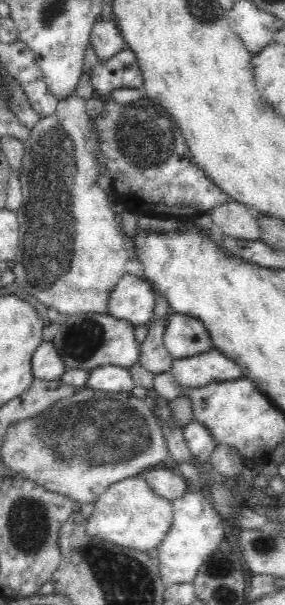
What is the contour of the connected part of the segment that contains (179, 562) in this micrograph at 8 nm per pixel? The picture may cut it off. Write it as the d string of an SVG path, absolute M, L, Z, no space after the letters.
M189 488L182 497L171 501L174 512L173 524L167 536L159 544L160 574L168 584L191 583L197 577L205 559L219 550L225 539L225 527L215 512L211 501L199 489Z

